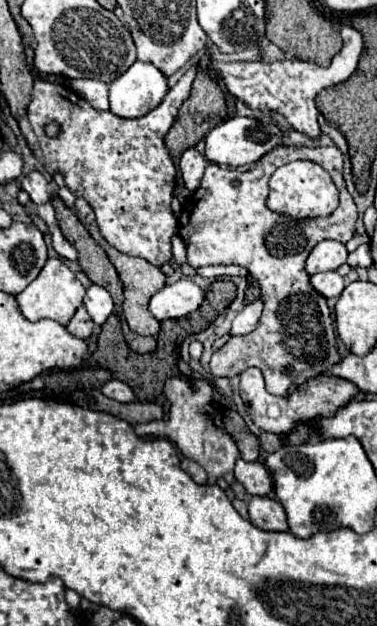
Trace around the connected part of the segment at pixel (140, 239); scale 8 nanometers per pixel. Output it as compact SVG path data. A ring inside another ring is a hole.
M197 65L169 89L159 107L137 119L97 111L71 89L41 79L35 81L27 109L47 167L61 173L69 191L93 207L95 221L107 243L121 253L143 257L155 267L171 261L171 237L177 233L177 219L169 207L175 187L175 165L163 137L177 119L179 105L189 97L195 73ZM49 121L61 123L61 133L55 139L43 133L43 123Z

